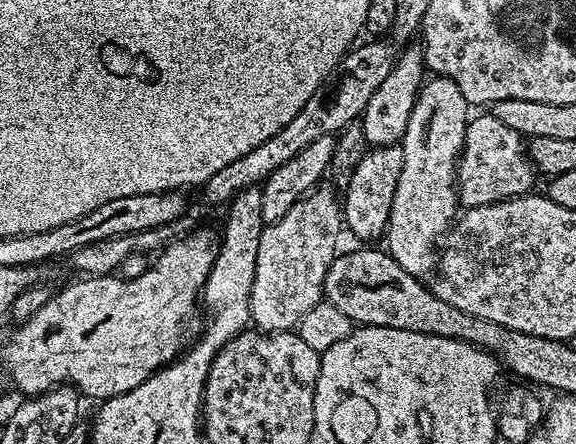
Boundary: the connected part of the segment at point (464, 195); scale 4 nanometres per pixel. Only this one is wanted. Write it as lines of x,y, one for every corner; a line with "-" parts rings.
484,114
467,121
464,146
459,154
457,171
458,203
464,209
481,208
525,196
532,191
537,172
525,151
524,137
518,136
497,117

